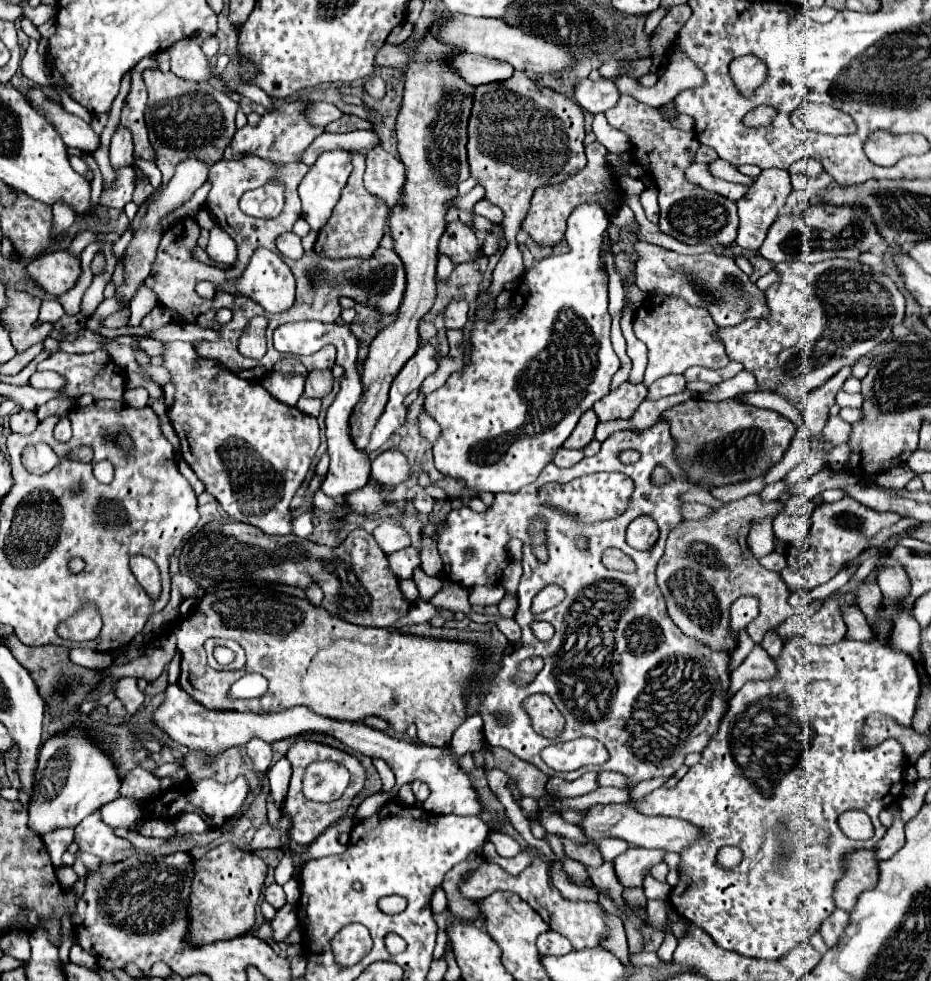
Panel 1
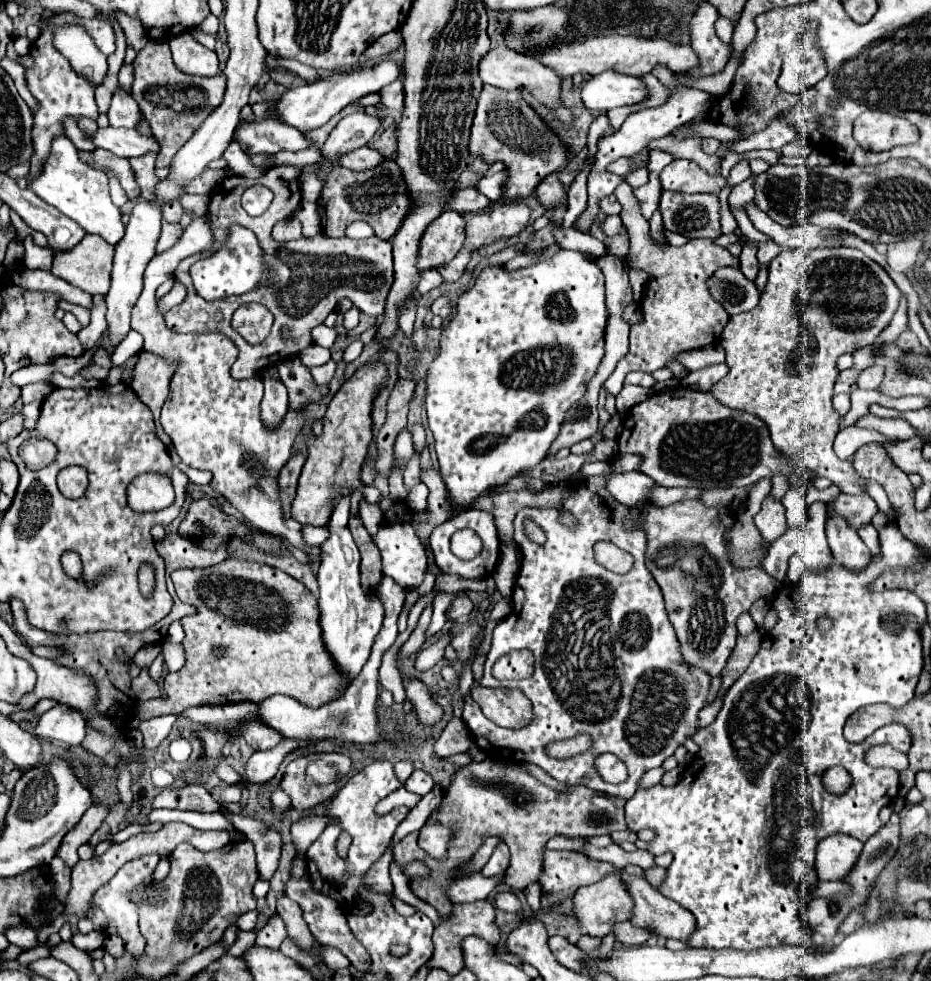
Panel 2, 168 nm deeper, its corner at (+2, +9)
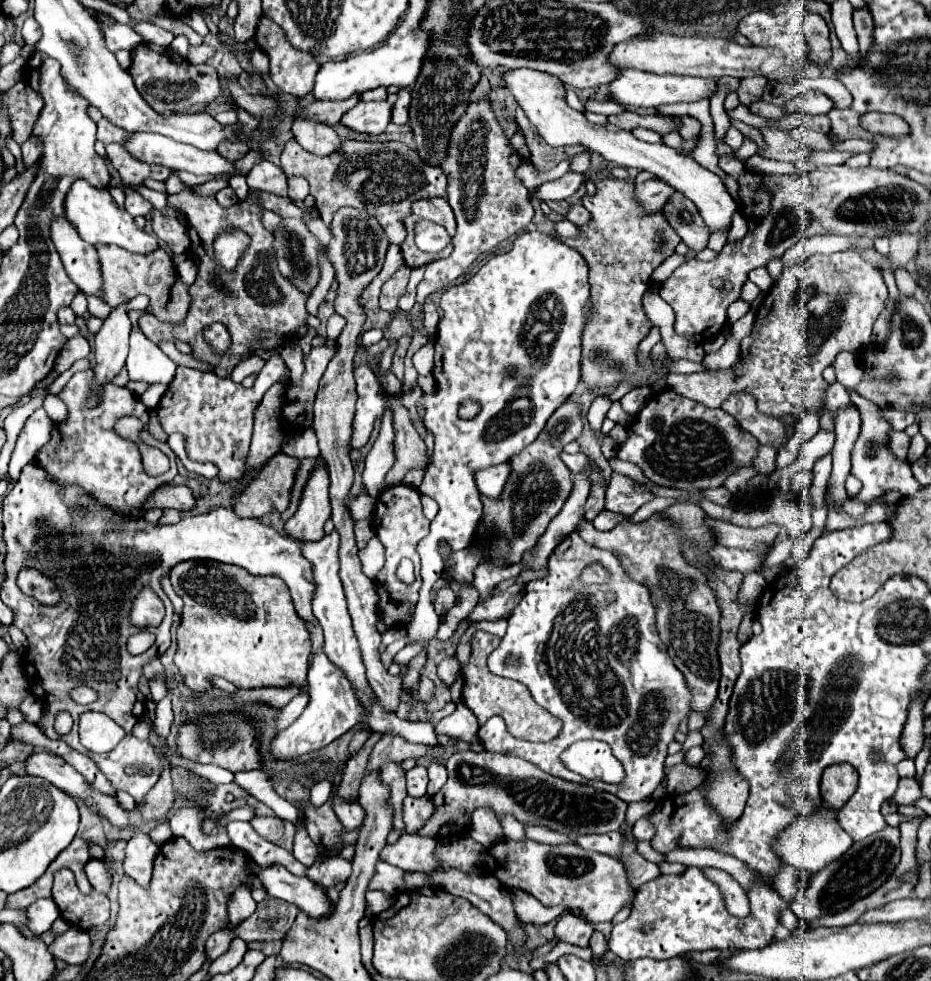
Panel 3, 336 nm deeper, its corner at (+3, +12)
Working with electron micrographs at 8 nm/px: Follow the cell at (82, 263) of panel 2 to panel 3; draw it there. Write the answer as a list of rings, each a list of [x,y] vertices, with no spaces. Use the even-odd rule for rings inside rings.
[[[115,245],[97,247],[99,259],[101,259],[101,273],[103,273],[103,293],[105,301],[111,307],[119,307],[121,303],[131,301],[135,295],[143,293],[149,297],[147,313],[155,315],[163,323],[181,323],[185,319],[185,311],[189,311],[191,295],[189,285],[185,285],[179,275],[173,269],[173,261],[165,249],[153,251],[149,255],[137,255],[123,251]]]

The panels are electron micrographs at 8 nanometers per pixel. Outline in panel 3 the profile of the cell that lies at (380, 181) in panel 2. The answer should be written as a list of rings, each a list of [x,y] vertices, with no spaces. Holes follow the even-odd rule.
[[[291,139],[281,153],[281,169],[285,175],[301,175],[311,183],[315,207],[327,225],[331,225],[333,213],[341,207],[365,209],[369,215],[379,219],[385,235],[389,235],[391,243],[397,245],[401,245],[407,235],[403,219],[411,213],[411,203],[415,203],[417,199],[447,195],[447,179],[443,171],[421,161],[415,149],[397,141],[375,143],[341,139],[341,151],[335,151],[327,157],[317,157],[309,155],[309,151],[305,151],[295,139]]]

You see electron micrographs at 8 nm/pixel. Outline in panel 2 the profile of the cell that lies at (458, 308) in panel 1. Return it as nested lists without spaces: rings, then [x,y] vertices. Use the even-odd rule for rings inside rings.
[[[440,296],[438,300],[432,302],[430,310],[432,310],[432,314],[438,314],[438,316],[450,316],[452,314],[452,302],[450,302],[450,298]]]

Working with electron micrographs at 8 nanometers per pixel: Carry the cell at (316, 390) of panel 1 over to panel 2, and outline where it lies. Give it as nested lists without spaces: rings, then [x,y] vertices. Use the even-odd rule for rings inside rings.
[[[310,346],[306,350],[300,352],[300,360],[308,366],[308,368],[314,368],[314,366],[322,366],[330,360],[330,350],[328,348],[322,348],[322,346]]]

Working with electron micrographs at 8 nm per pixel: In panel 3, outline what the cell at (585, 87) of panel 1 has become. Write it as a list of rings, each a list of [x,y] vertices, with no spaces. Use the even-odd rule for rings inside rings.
[[[637,69],[621,71],[615,81],[609,83],[609,97],[617,99],[619,103],[633,105],[633,107],[659,107],[665,103],[693,103],[699,99],[709,99],[717,93],[715,79],[697,79],[697,77],[681,77],[681,75],[655,75]]]

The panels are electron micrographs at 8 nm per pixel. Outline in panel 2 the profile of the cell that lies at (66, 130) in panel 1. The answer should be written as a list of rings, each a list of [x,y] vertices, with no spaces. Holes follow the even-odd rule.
[[[98,128],[94,134],[84,132],[84,136],[96,146],[114,152],[116,156],[122,158],[132,158],[140,156],[148,150],[158,150],[158,142],[138,134],[136,130],[126,130],[126,128]]]

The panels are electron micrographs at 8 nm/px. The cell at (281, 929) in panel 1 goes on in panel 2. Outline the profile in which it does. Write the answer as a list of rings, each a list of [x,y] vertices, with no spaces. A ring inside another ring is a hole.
[[[272,914],[268,922],[258,930],[256,944],[266,946],[266,948],[278,948],[284,938],[288,938],[286,924],[282,922],[282,918],[278,918],[278,914]]]

